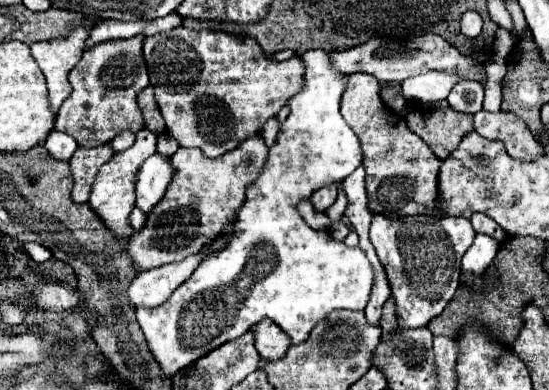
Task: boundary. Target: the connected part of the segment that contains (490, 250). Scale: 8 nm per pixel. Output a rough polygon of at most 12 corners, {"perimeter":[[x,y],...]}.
{"perimeter":[[477,234],[461,261],[462,273],[482,274],[500,243]]}

